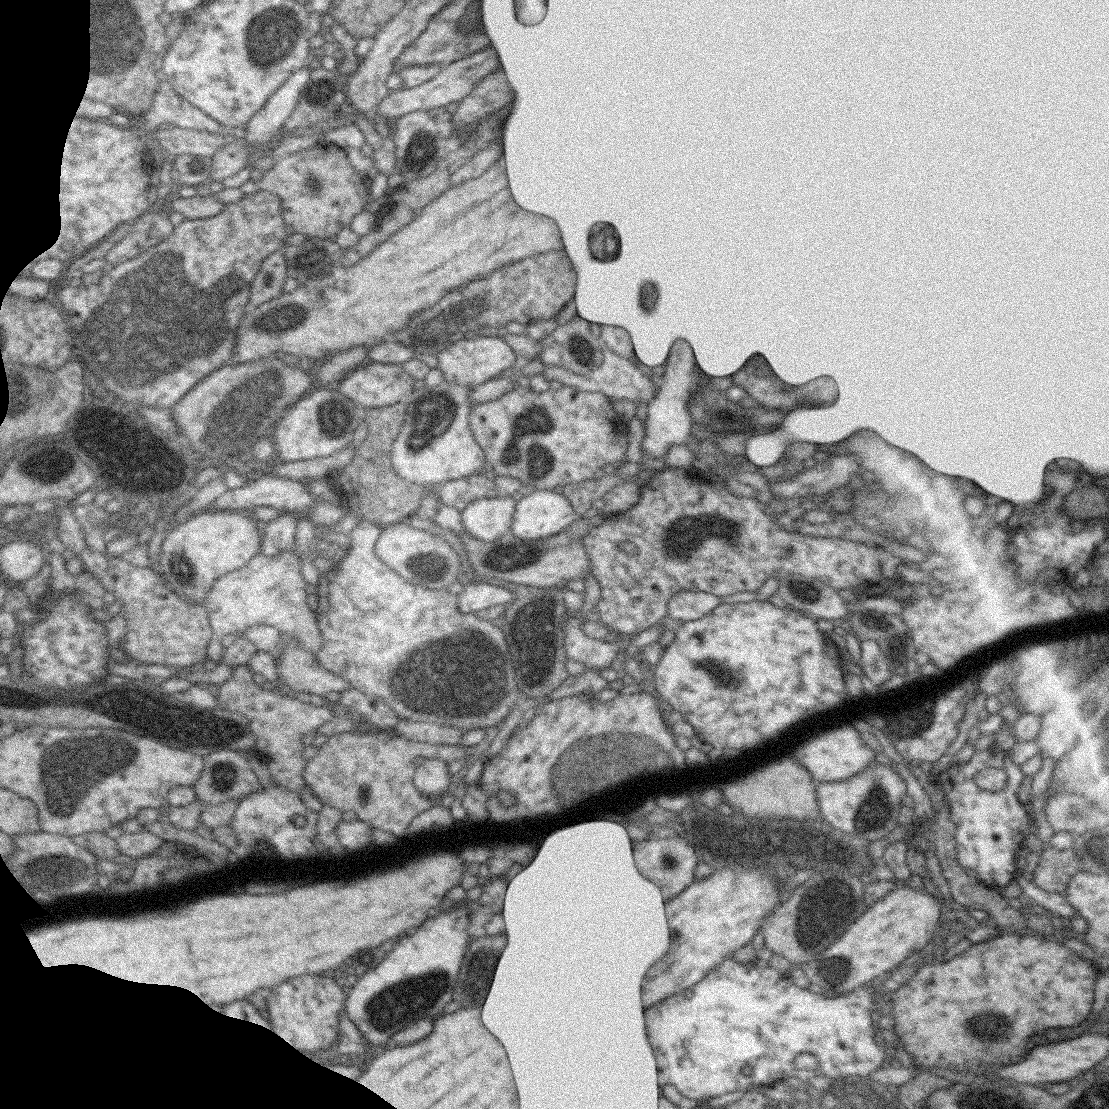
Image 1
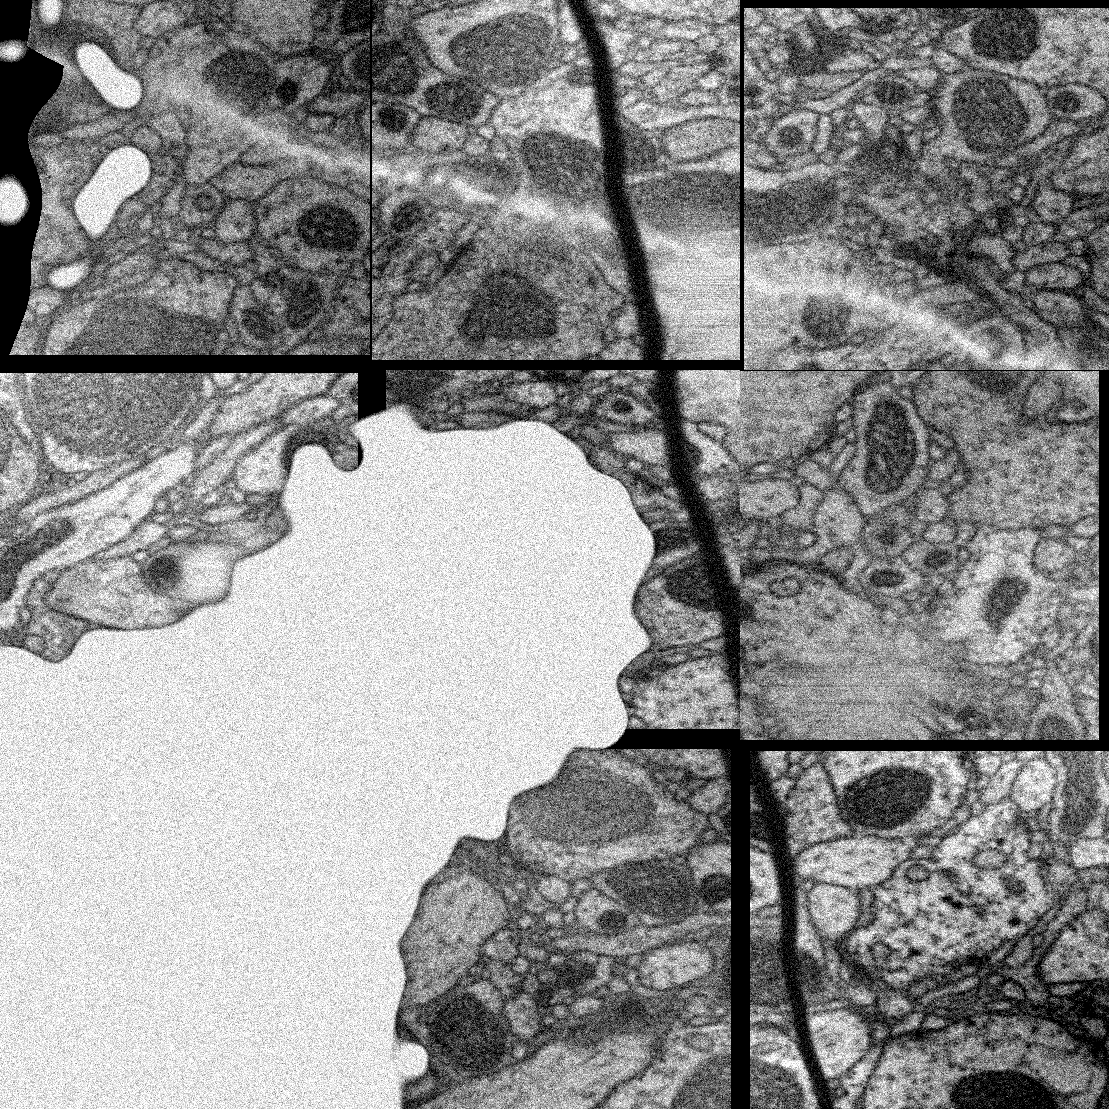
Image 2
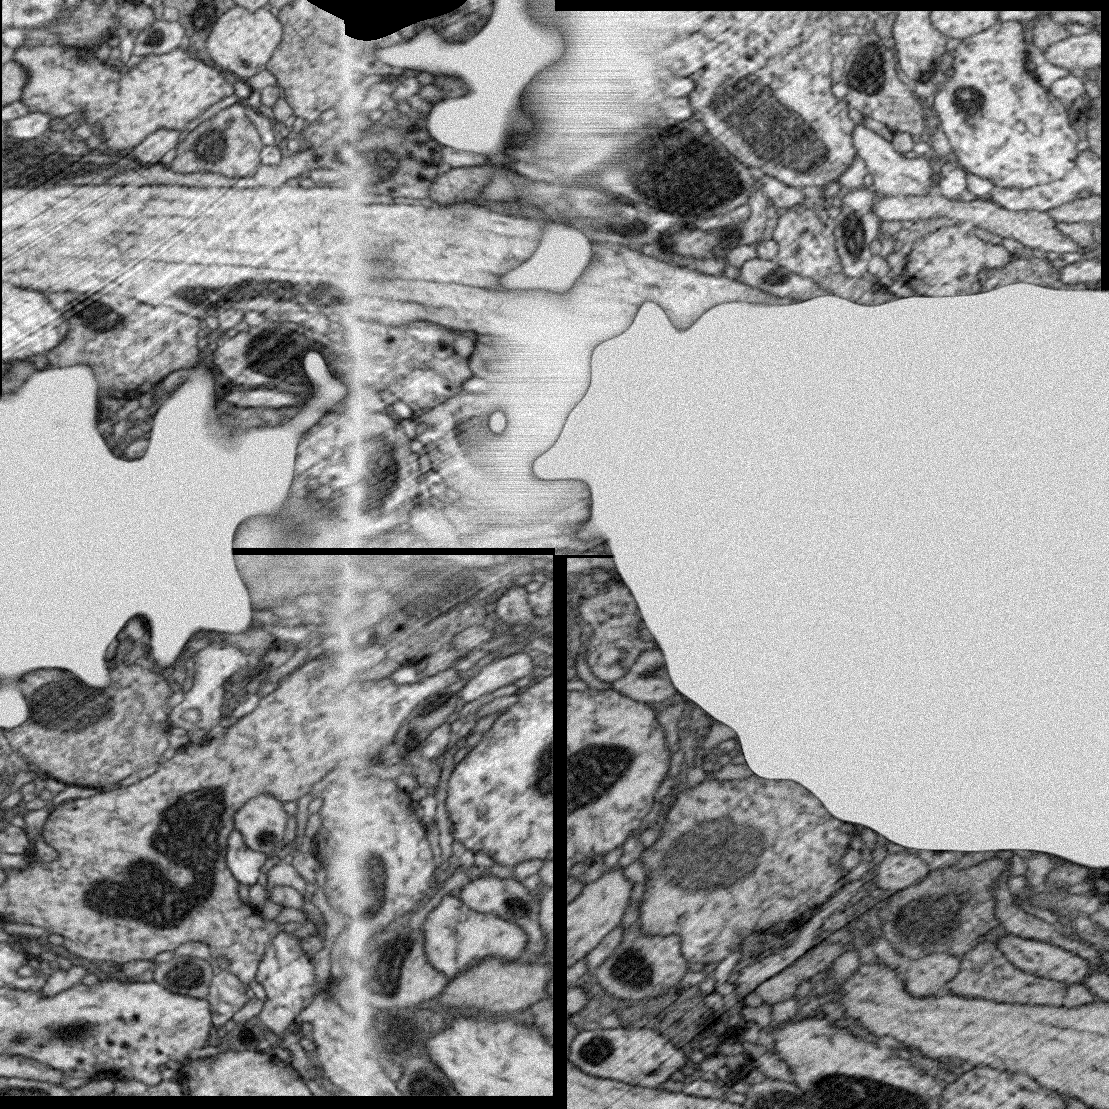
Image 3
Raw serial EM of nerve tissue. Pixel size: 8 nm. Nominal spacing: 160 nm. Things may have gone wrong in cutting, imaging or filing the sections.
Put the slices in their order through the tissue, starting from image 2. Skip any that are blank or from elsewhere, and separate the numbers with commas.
2, 1, 3

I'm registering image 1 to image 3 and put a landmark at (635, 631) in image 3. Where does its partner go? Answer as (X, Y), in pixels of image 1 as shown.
(691, 542)

